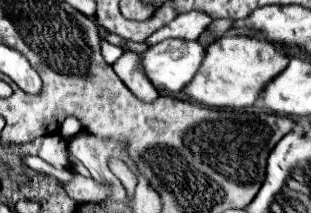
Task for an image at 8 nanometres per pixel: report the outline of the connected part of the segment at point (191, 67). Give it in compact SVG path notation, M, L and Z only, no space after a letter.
M169 38L151 46L147 52L143 52L143 68L159 92L163 94L181 92L193 80L195 72L201 68L203 56L205 56L205 48L199 42L183 40L183 38Z

